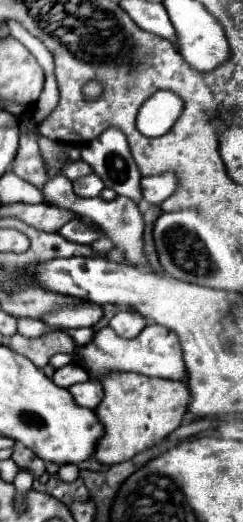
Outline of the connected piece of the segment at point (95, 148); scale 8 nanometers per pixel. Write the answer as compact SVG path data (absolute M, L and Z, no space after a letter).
M109 128L93 142L81 148L81 158L119 196L129 196L141 204L141 174L129 152L125 136L117 128Z

